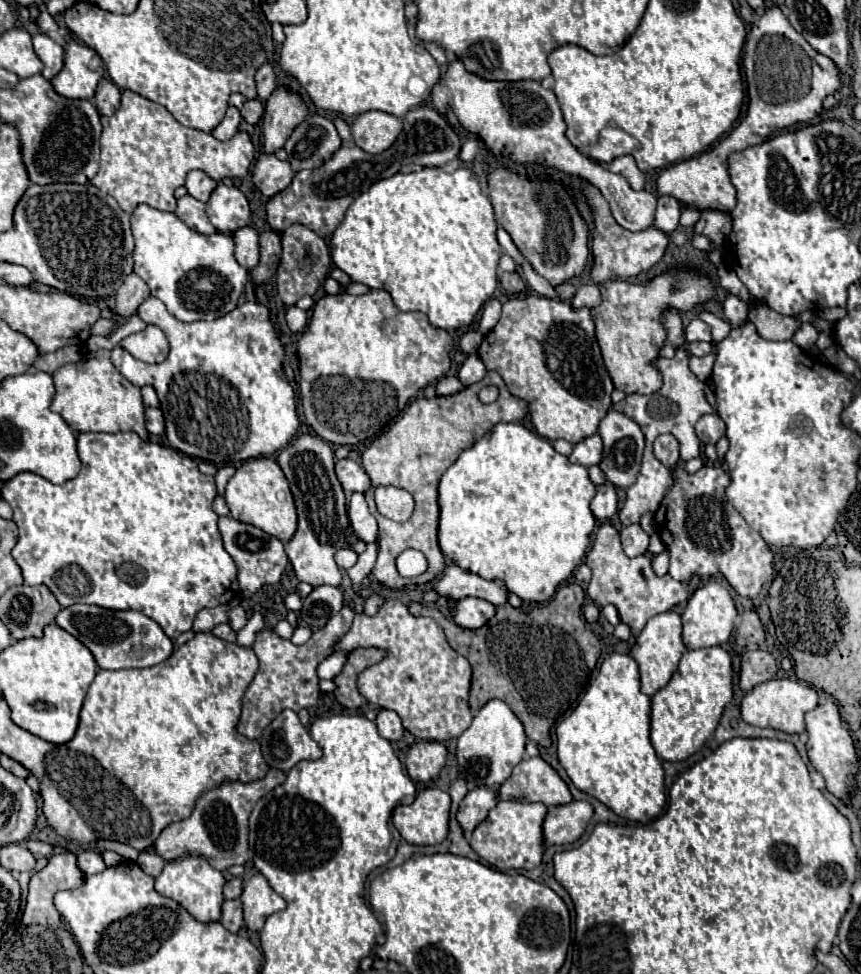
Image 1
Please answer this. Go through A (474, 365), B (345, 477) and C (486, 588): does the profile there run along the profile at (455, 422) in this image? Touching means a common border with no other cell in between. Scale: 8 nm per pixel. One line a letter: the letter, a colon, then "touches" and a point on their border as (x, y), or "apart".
A: touches (476, 382)
B: touches (368, 475)
C: touches (440, 574)

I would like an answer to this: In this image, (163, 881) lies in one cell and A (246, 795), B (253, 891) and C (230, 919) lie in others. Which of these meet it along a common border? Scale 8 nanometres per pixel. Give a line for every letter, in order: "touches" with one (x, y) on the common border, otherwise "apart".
A: touches (202, 857)
B: apart
C: touches (220, 910)

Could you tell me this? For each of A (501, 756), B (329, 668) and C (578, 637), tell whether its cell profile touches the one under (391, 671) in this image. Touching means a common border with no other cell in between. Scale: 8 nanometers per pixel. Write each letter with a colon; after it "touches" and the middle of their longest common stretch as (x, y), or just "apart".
A: touches (467, 727)
B: touches (342, 650)
C: touches (451, 648)

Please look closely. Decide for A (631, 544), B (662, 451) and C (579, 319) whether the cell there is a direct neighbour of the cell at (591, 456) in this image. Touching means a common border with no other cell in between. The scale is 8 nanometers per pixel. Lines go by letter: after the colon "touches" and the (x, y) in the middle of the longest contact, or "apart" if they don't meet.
A: apart
B: apart
C: touches (584, 438)

